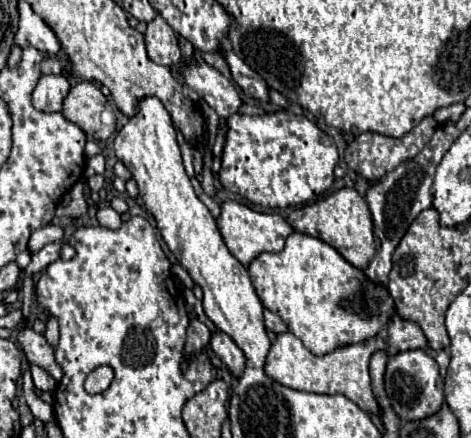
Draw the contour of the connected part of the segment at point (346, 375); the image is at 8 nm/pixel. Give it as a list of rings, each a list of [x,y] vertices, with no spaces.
[[[286,332],[286,334],[278,334],[276,342],[270,348],[266,374],[276,382],[294,390],[316,392],[316,394],[344,394],[362,410],[380,416],[380,406],[376,394],[372,392],[372,376],[368,372],[368,360],[372,358],[372,352],[380,352],[386,348],[388,348],[388,340],[376,336],[360,344],[342,346],[326,356],[314,356],[310,350],[304,348],[304,344],[292,332]]]

